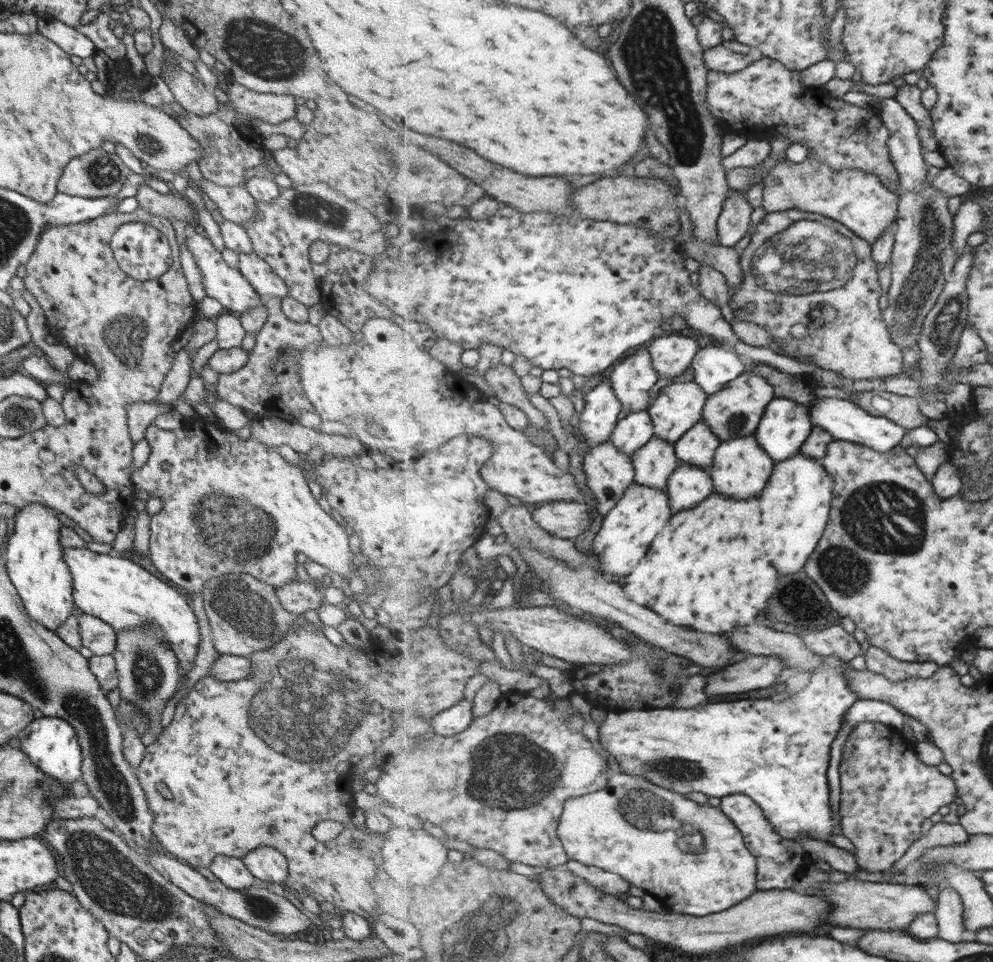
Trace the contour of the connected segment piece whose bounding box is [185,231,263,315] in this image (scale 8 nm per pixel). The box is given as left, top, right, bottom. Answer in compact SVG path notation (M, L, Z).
M186 231L185 235L187 249L190 251L193 261L203 276L202 284L206 296L215 298L215 300L220 302L222 308L226 308L229 312L236 315L241 312L247 312L254 306L263 305L262 298L251 288L245 277L240 275L236 268L230 268L225 264L220 252L213 247L213 244L210 244L209 239L202 231L191 231L191 233Z

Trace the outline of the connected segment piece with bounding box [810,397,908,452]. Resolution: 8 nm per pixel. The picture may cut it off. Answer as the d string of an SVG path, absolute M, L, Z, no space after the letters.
M826 397L819 398L810 408L815 427L822 426L825 430L828 430L836 440L861 443L881 452L889 452L890 450L898 448L899 444L901 444L901 440L905 438L905 434L908 432L908 429L897 424L892 419L869 414L865 411L865 408L859 407L859 405L849 400Z

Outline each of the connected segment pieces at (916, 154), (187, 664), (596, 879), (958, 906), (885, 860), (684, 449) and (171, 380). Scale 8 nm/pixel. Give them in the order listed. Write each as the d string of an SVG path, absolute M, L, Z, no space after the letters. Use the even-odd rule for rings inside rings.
M886 98L882 102L880 115L887 126L891 137L889 137L889 152L891 152L891 160L900 174L901 188L909 192L923 192L925 190L925 182L931 180L927 177L927 163L923 160L925 149L922 146L919 137L919 126L917 122L907 112L907 109L896 99Z
M62 548L63 560L70 568L72 578L72 600L77 613L87 614L109 625L115 633L129 631L141 625L155 622L161 629L161 637L167 647L177 658L179 680L173 700L182 699L181 690L186 688L185 678L191 672L197 647L199 646L199 626L187 600L179 594L175 587L167 585L159 578L151 575L139 564L120 557L119 554L98 554L86 548Z
M569 859L567 864L563 866L568 871L571 871L575 876L584 878L587 882L592 883L593 887L605 894L618 896L629 892L629 884L620 874L613 871L606 871L605 869L596 866L587 866L585 863L577 860Z
M943 888L938 892L936 917L939 925L939 939L952 943L971 939L965 928L965 910L962 896L953 888Z
M867 721L860 722L852 733L840 764L841 834L855 846L854 854L862 870L887 872L897 860L903 858L905 850L909 850L915 840L925 835L921 830L925 818L931 818L943 806L951 804L958 797L958 788L951 775L941 774L937 766L925 764L918 757L914 746L906 740L901 729L879 721Z
M701 419L699 424L675 443L675 447L681 462L709 469L715 462L721 443L722 440L713 432L708 422Z
M185 348L175 353L172 365L163 379L158 397L154 400L157 404L163 404L163 406L171 404L185 390L190 379L190 362L192 361L190 354L192 352Z

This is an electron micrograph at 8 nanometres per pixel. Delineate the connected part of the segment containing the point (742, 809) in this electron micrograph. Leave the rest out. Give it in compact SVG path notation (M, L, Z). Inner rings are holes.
M732 794L723 797L719 807L744 834L744 841L747 843L748 849L756 855L759 870L757 889L759 891L791 889L795 880L797 882L801 872L811 862L809 852L804 845L799 841L782 837L759 803L746 794Z

